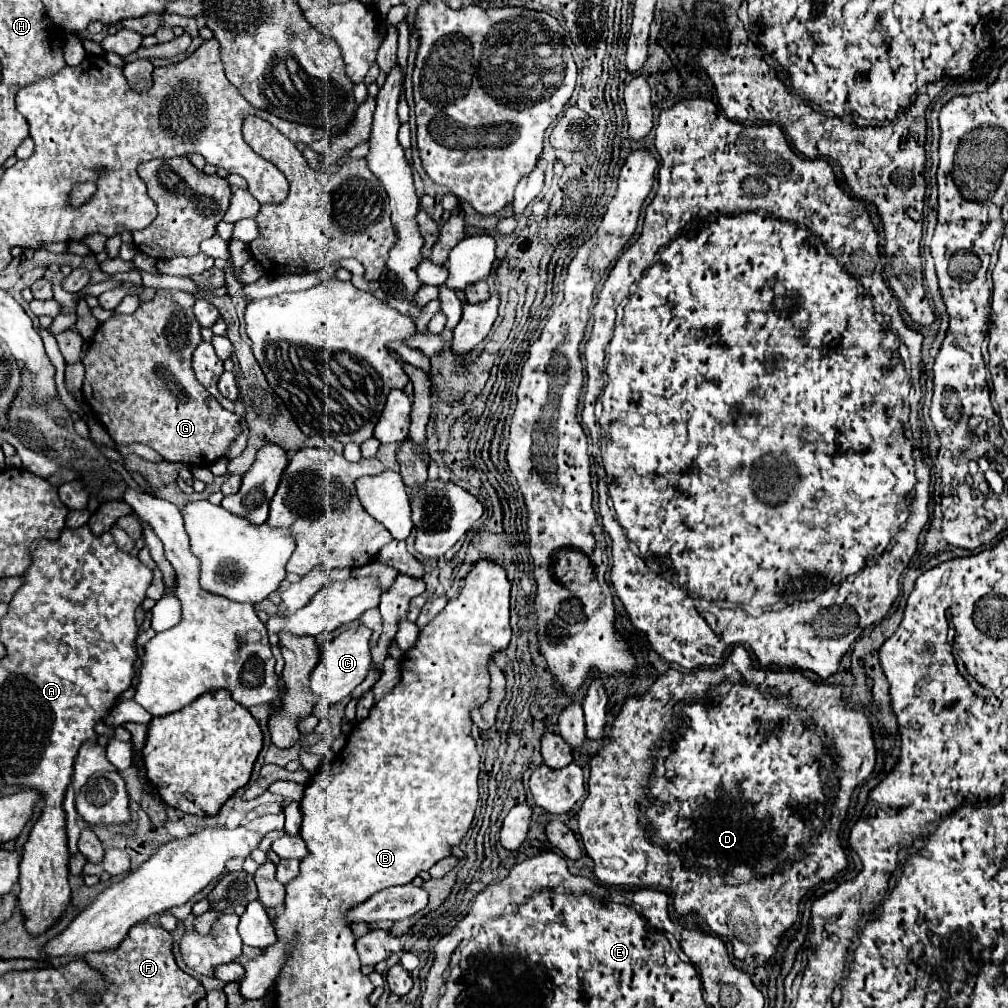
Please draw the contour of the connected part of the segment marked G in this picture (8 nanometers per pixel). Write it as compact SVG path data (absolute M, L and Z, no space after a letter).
M158 291L152 301L140 303L132 315L114 313L110 321L102 323L82 359L86 367L82 395L94 417L118 445L142 443L158 451L164 461L170 463L212 465L224 457L230 443L240 437L242 415L238 411L222 409L216 399L200 387L192 371L192 351L202 341L200 325L192 313L194 301L196 299L186 291Z

